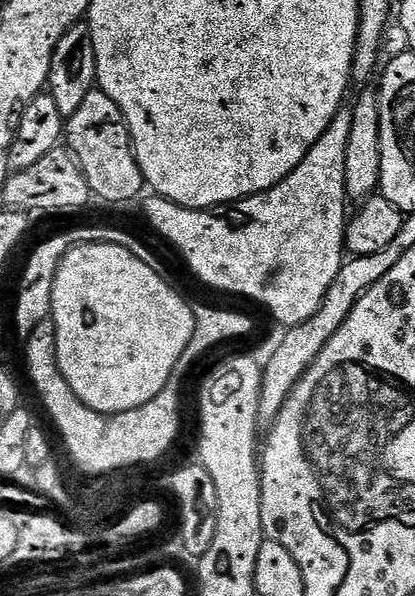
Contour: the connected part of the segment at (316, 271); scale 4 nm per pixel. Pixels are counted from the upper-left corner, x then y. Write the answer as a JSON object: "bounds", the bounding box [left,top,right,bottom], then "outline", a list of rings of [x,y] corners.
{"bounds":[145,111,351,329],"outline":[[[339,111],[335,114],[331,126],[327,126],[327,130],[319,138],[319,142],[315,142],[315,146],[311,146],[307,158],[303,158],[303,162],[299,162],[299,166],[295,166],[295,170],[291,170],[291,174],[287,174],[287,178],[283,178],[283,182],[279,182],[271,190],[260,192],[254,196],[248,196],[246,200],[236,200],[233,204],[227,204],[212,210],[184,208],[175,202],[164,200],[162,196],[153,194],[150,195],[150,200],[145,204],[145,216],[149,219],[150,226],[163,239],[170,240],[181,251],[181,256],[189,263],[190,270],[203,283],[210,284],[211,287],[218,288],[221,292],[234,292],[237,296],[246,296],[249,300],[258,300],[279,323],[285,324],[284,327],[286,329],[294,328],[296,324],[307,322],[307,318],[311,318],[311,314],[315,314],[319,310],[327,290],[335,282],[335,274],[339,274],[341,265],[347,256],[347,249],[345,247],[345,226],[347,223],[347,212],[345,216],[345,204],[347,205],[345,194],[345,159],[347,158],[347,137],[350,134],[351,111]]]}

